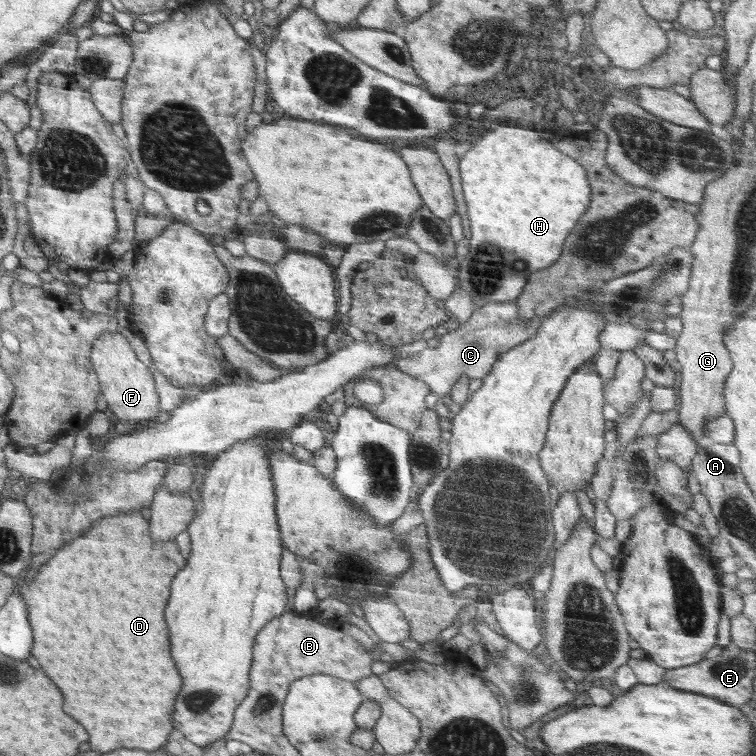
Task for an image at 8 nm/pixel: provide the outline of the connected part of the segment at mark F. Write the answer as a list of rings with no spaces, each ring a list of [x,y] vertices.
[[[108,332],[96,340],[93,350],[92,362],[103,386],[103,396],[116,420],[155,420],[160,411],[155,380],[150,370],[138,360],[128,340],[119,332]]]

